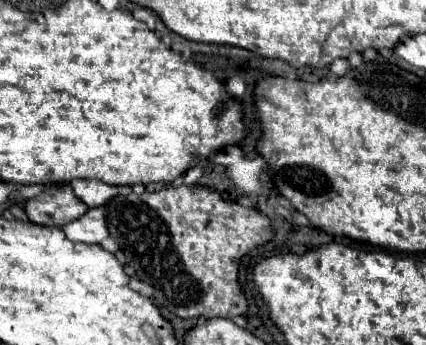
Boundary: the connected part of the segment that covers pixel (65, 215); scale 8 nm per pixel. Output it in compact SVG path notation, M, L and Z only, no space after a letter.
M70 185L62 187L44 187L44 191L32 199L26 201L24 211L28 219L36 225L44 227L64 227L66 223L72 223L80 215L88 211L86 203L80 201Z

